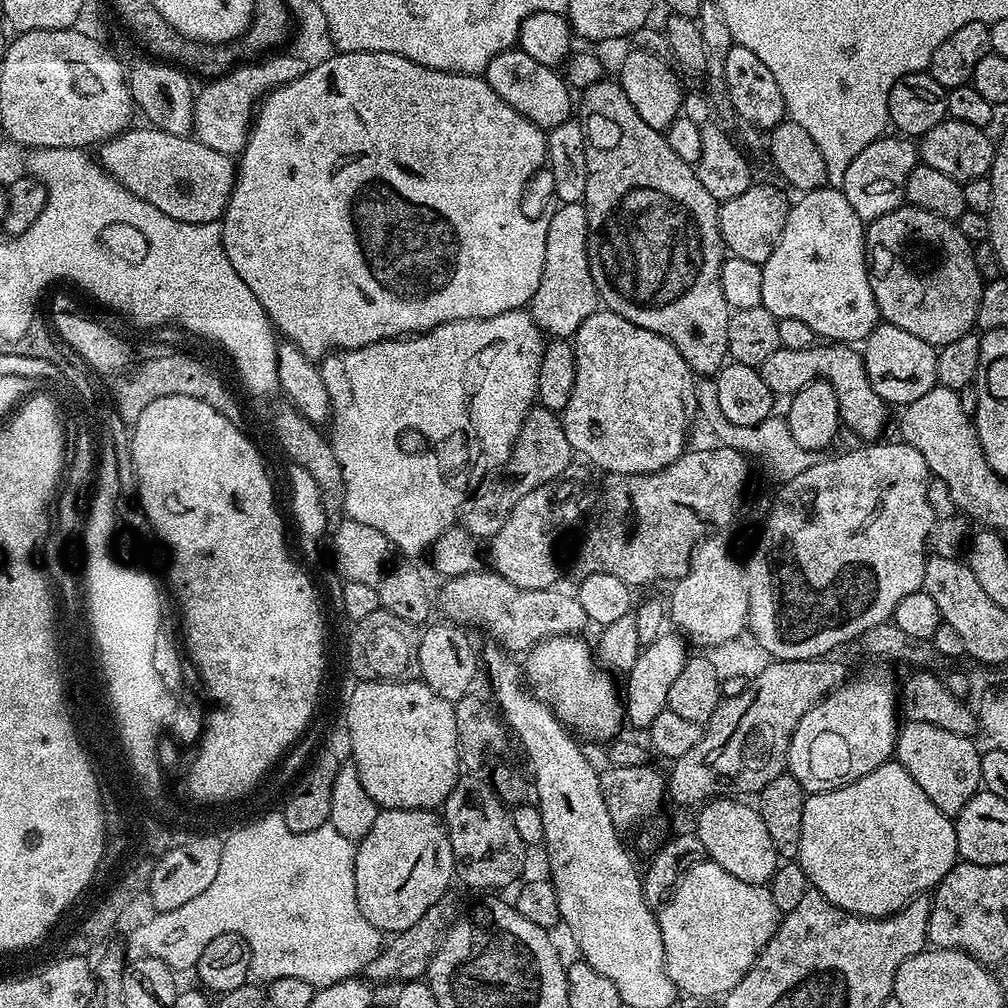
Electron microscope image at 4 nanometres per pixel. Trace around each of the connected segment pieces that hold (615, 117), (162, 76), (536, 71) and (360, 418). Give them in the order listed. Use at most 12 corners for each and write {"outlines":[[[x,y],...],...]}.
{"outlines":[[[615,79],[583,89],[599,303],[729,359],[720,204]],[[152,58],[126,68],[132,103],[166,134],[192,136],[197,89]],[[519,46],[482,75],[506,106],[551,130],[573,115],[555,68]],[[531,311],[329,352],[347,519],[416,558],[453,527],[404,456],[412,396],[472,392],[511,456],[537,403]]]}

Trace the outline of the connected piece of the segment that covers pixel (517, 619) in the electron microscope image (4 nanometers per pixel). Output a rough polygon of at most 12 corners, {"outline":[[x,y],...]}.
{"outline":[[494,571],[447,578],[438,608],[509,653],[583,633],[571,591]]}

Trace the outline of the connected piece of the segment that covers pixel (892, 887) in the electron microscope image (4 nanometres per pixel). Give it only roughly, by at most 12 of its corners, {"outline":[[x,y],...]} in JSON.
{"outline":[[901,764],[805,795],[798,862],[844,912],[892,916],[957,864]]}

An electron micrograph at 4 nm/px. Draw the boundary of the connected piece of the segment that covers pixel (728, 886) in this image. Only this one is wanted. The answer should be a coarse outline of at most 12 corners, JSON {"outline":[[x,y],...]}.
{"outline":[[705,859],[659,909],[677,993],[720,998],[782,914]]}

